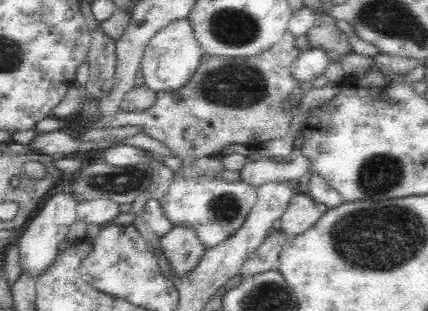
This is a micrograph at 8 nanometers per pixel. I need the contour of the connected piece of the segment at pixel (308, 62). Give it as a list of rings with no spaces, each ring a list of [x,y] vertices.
[[[309,48],[301,51],[300,56],[289,67],[291,77],[296,83],[311,83],[321,77],[329,65],[328,55],[324,49]]]

